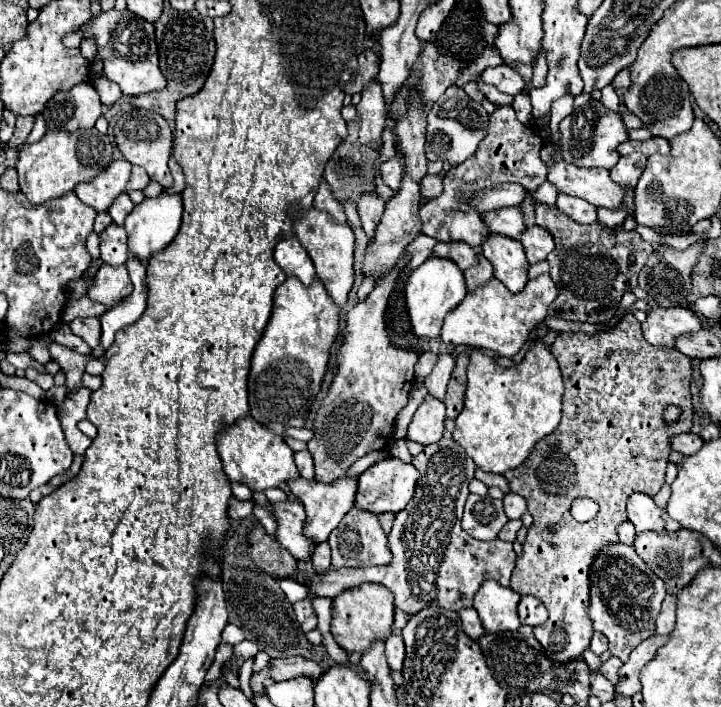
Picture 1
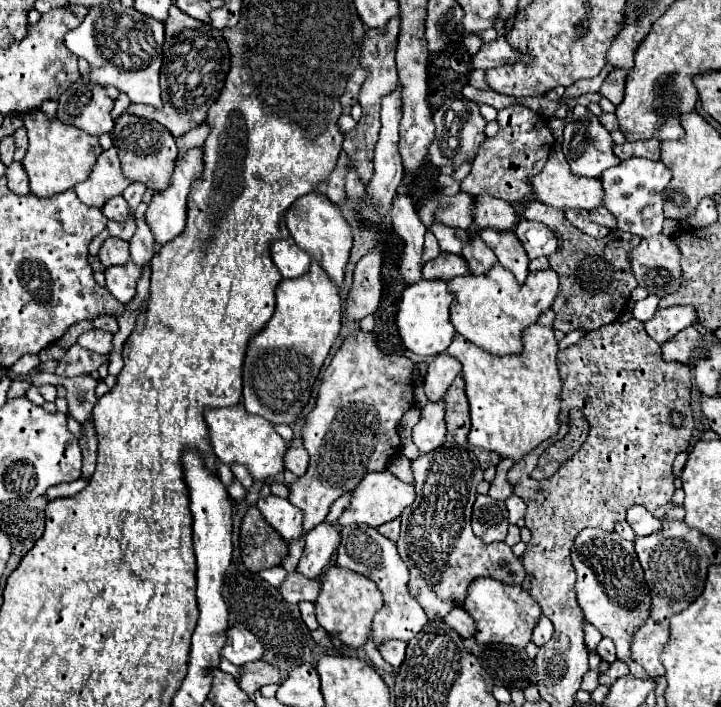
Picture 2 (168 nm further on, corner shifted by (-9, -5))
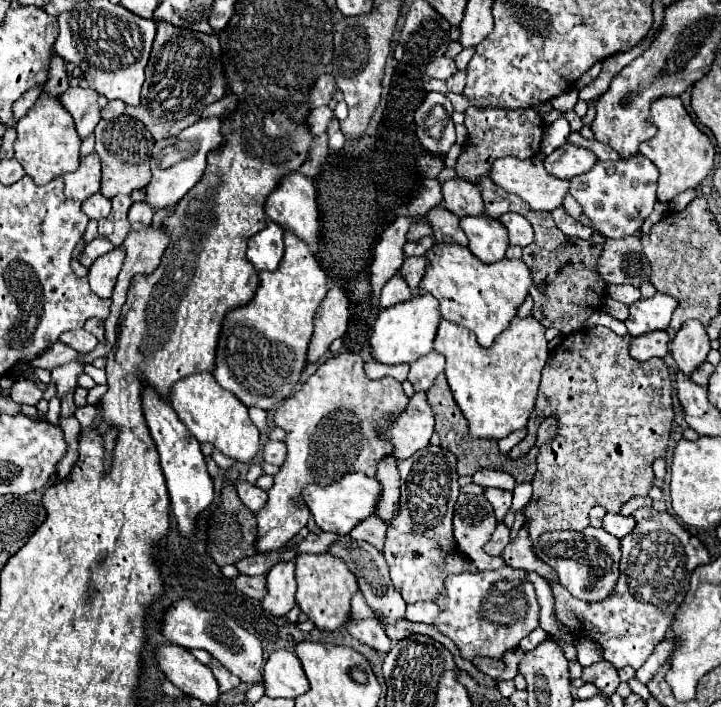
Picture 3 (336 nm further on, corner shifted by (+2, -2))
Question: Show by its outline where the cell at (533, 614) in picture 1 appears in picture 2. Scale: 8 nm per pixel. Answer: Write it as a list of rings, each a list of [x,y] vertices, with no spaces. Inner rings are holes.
[[[542,615],[540,621],[538,621],[538,625],[536,625],[536,629],[534,629],[534,633],[532,633],[532,643],[536,647],[542,647],[552,637],[552,631],[554,631],[552,621],[548,621],[548,617]]]

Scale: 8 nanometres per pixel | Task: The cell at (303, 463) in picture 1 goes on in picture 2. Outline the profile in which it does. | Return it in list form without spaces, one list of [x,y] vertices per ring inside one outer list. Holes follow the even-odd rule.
[[[288,447],[286,455],[284,455],[284,467],[300,477],[306,471],[306,467],[308,467],[306,449],[304,447]]]

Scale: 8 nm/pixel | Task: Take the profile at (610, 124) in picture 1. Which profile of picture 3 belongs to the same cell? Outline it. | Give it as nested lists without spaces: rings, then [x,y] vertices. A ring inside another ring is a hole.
[[[565,142],[561,148],[557,148],[553,154],[547,156],[545,168],[555,178],[571,180],[573,176],[585,174],[595,162],[597,156],[593,152],[581,150],[581,146],[573,146],[571,142]]]

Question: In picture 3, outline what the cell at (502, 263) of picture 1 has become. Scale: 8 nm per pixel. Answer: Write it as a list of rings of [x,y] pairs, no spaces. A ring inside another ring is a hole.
[[[489,216],[461,218],[461,228],[469,238],[469,250],[485,264],[495,264],[505,258],[509,248],[507,230],[499,220]]]

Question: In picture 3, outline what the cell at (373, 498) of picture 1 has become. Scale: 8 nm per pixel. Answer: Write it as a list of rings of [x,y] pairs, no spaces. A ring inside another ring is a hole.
[[[353,472],[343,476],[341,480],[337,480],[331,486],[307,486],[305,494],[303,494],[315,524],[323,530],[323,532],[335,532],[335,534],[349,534],[359,522],[363,522],[365,518],[373,516],[377,512],[377,502],[381,498],[381,484],[377,484],[377,478],[369,478],[361,472]]]

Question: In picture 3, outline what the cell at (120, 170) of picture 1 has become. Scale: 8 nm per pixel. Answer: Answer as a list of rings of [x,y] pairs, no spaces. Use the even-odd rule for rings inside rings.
[[[97,152],[81,158],[81,164],[75,172],[63,174],[65,196],[71,200],[87,200],[89,196],[99,192],[101,186],[101,164]]]

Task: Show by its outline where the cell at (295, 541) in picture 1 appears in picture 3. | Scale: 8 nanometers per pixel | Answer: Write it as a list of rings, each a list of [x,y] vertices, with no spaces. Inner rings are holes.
[[[239,482],[237,484],[237,492],[239,492],[239,498],[243,500],[243,504],[255,512],[255,510],[261,510],[261,506],[265,506],[267,502],[267,492],[249,484],[249,482]]]

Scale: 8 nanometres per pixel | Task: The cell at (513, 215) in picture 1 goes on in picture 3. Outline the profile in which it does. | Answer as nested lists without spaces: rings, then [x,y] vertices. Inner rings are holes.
[[[453,178],[441,184],[443,188],[443,200],[445,206],[459,218],[465,216],[483,216],[485,214],[485,202],[481,198],[481,190],[477,190],[475,184]]]

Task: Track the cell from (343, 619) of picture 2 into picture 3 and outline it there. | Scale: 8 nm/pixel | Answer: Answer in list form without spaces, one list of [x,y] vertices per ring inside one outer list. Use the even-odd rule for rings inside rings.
[[[299,554],[297,556],[297,606],[309,620],[321,628],[335,632],[349,620],[351,598],[359,592],[355,574],[347,568],[347,564],[331,554]]]

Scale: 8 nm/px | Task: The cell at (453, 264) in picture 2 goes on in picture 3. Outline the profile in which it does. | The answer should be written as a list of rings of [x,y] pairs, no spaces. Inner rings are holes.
[[[415,256],[413,258],[405,258],[405,262],[401,264],[401,272],[407,278],[407,284],[409,284],[409,288],[413,292],[419,288],[427,266],[429,266],[429,260],[425,256],[421,256],[421,258],[415,258]]]

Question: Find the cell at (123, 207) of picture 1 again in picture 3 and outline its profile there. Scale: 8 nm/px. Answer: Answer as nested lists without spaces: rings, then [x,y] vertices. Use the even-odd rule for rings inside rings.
[[[93,194],[91,198],[87,198],[81,206],[81,210],[93,218],[93,220],[101,220],[101,218],[107,218],[111,214],[111,200],[105,198],[103,194]]]

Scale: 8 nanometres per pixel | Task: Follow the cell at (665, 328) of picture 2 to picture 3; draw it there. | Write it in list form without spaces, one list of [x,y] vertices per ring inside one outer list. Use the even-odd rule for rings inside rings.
[[[655,294],[653,298],[639,298],[629,306],[629,318],[625,326],[631,336],[641,336],[655,330],[667,330],[673,310],[677,308],[677,300],[665,294]]]

